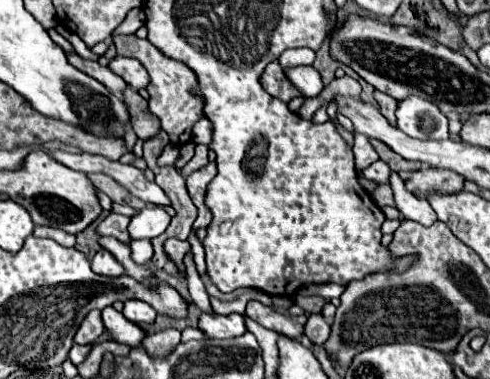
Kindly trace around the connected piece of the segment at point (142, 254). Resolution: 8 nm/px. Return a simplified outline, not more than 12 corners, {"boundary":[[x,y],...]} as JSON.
{"boundary":[[132,241],[132,259],[146,263],[154,255],[152,241]]}

